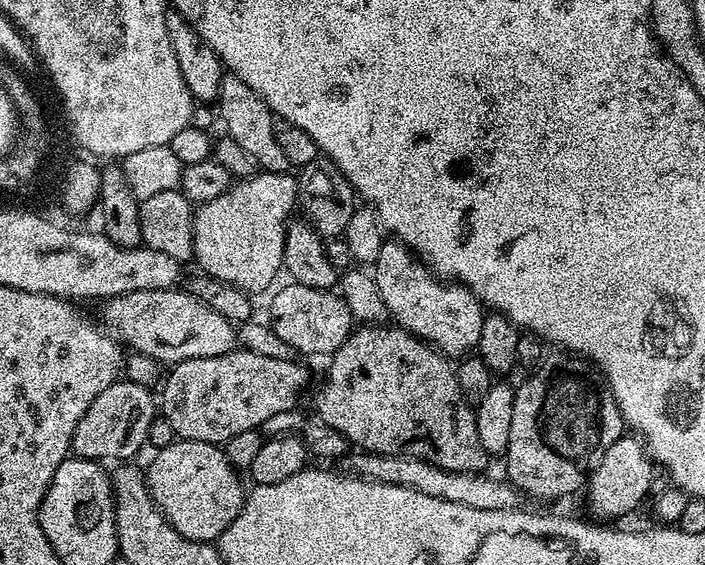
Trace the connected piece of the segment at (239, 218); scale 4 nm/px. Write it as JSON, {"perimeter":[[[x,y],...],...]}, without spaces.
{"perimeter":[[[263,170],[255,174],[257,176],[249,180],[237,179],[216,198],[203,201],[194,212],[192,237],[192,255],[195,263],[200,263],[199,271],[249,294],[257,294],[263,288],[270,287],[276,275],[281,275],[284,267],[284,230],[290,223],[288,211],[294,208],[298,200],[298,180],[295,175]]]}

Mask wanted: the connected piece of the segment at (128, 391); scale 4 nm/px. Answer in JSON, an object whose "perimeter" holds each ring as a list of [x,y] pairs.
{"perimeter":[[[119,379],[94,398],[74,430],[71,453],[81,460],[122,462],[147,443],[149,428],[158,414],[158,404],[149,388],[140,383]]]}

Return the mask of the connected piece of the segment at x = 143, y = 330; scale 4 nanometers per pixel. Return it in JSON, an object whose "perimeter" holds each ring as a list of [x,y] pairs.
{"perimeter":[[[176,288],[134,290],[130,294],[113,296],[105,304],[108,305],[104,308],[105,321],[103,320],[103,323],[111,329],[117,341],[124,346],[129,344],[127,347],[133,352],[150,354],[164,366],[180,364],[190,358],[214,358],[218,354],[233,351],[238,344],[238,332],[232,321],[222,318],[222,314],[214,314],[210,306],[206,306],[186,290]]]}

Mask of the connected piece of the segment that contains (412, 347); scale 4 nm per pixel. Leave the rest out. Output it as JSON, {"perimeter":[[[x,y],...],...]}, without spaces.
{"perimeter":[[[360,326],[349,331],[348,337],[341,340],[339,348],[333,351],[327,361],[328,373],[324,376],[324,381],[320,384],[320,389],[316,392],[316,412],[315,415],[326,426],[338,430],[348,439],[349,445],[357,449],[373,452],[376,456],[398,456],[402,450],[409,456],[416,456],[420,460],[430,462],[442,470],[451,472],[474,472],[483,473],[484,468],[490,463],[490,457],[486,450],[482,450],[482,444],[478,442],[478,426],[476,425],[476,414],[473,405],[468,403],[468,399],[462,394],[462,386],[458,386],[458,378],[453,361],[438,349],[433,348],[427,340],[419,340],[411,332],[399,326],[392,328],[382,328],[384,326]]]}

